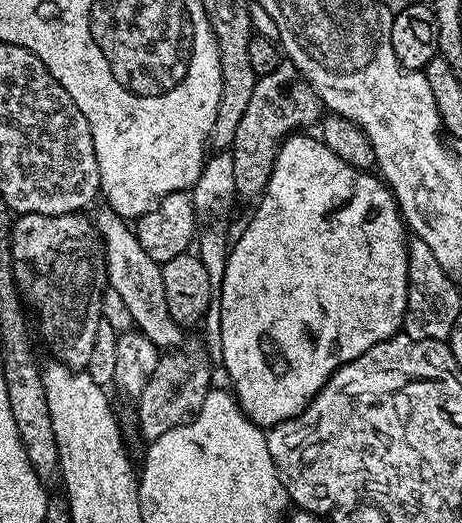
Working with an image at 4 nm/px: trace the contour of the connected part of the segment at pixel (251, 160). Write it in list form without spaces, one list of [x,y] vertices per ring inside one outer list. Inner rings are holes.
[[[285,60],[282,61],[279,68],[275,68],[274,72],[269,72],[267,74],[260,75],[257,79],[255,91],[251,94],[250,103],[247,104],[246,112],[243,112],[243,117],[239,120],[239,125],[235,130],[235,140],[232,141],[230,146],[230,154],[229,157],[232,160],[232,168],[234,169],[235,175],[235,192],[236,195],[245,197],[245,198],[253,198],[252,200],[258,199],[261,194],[264,193],[266,185],[269,182],[270,172],[273,170],[274,160],[277,158],[277,147],[281,145],[281,143],[292,133],[296,133],[302,130],[310,129],[309,126],[313,125],[313,127],[321,120],[323,116],[323,107],[321,104],[321,100],[318,97],[317,93],[313,88],[309,85],[308,82],[301,79],[300,74],[297,69],[294,68],[292,62]]]

